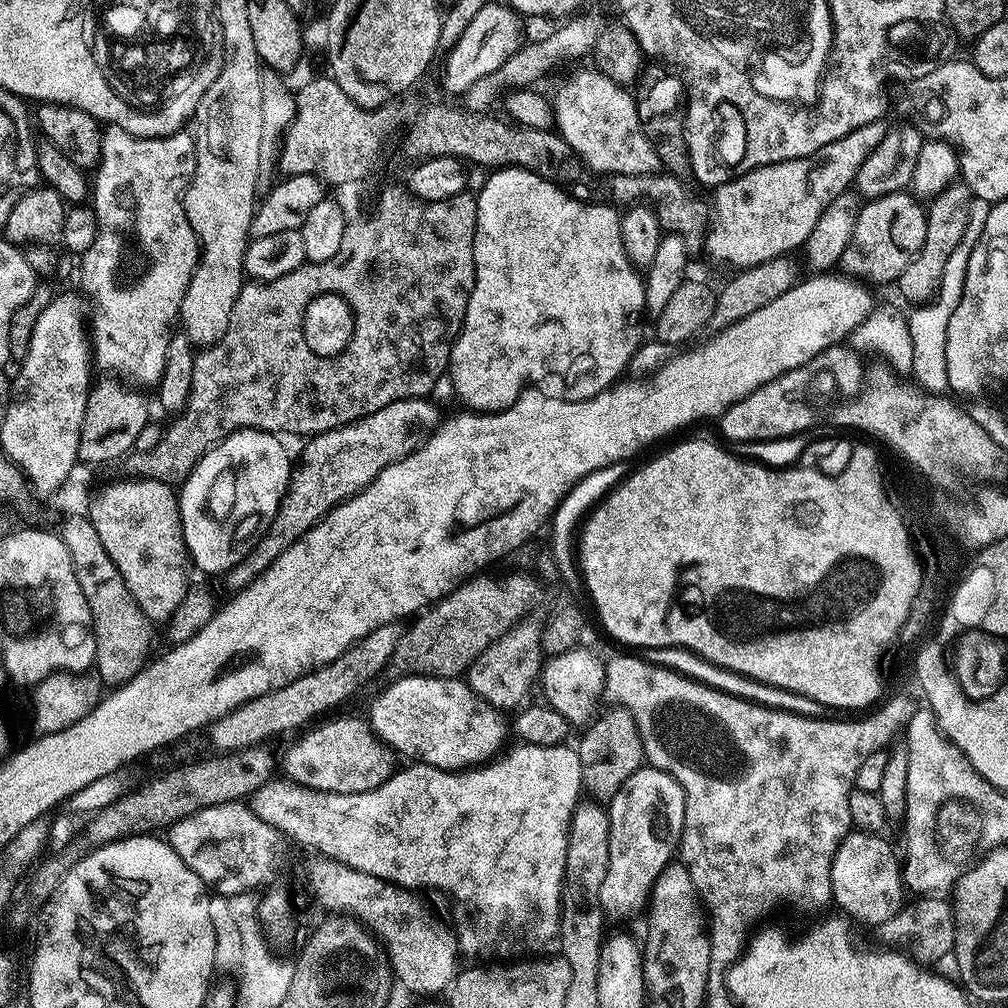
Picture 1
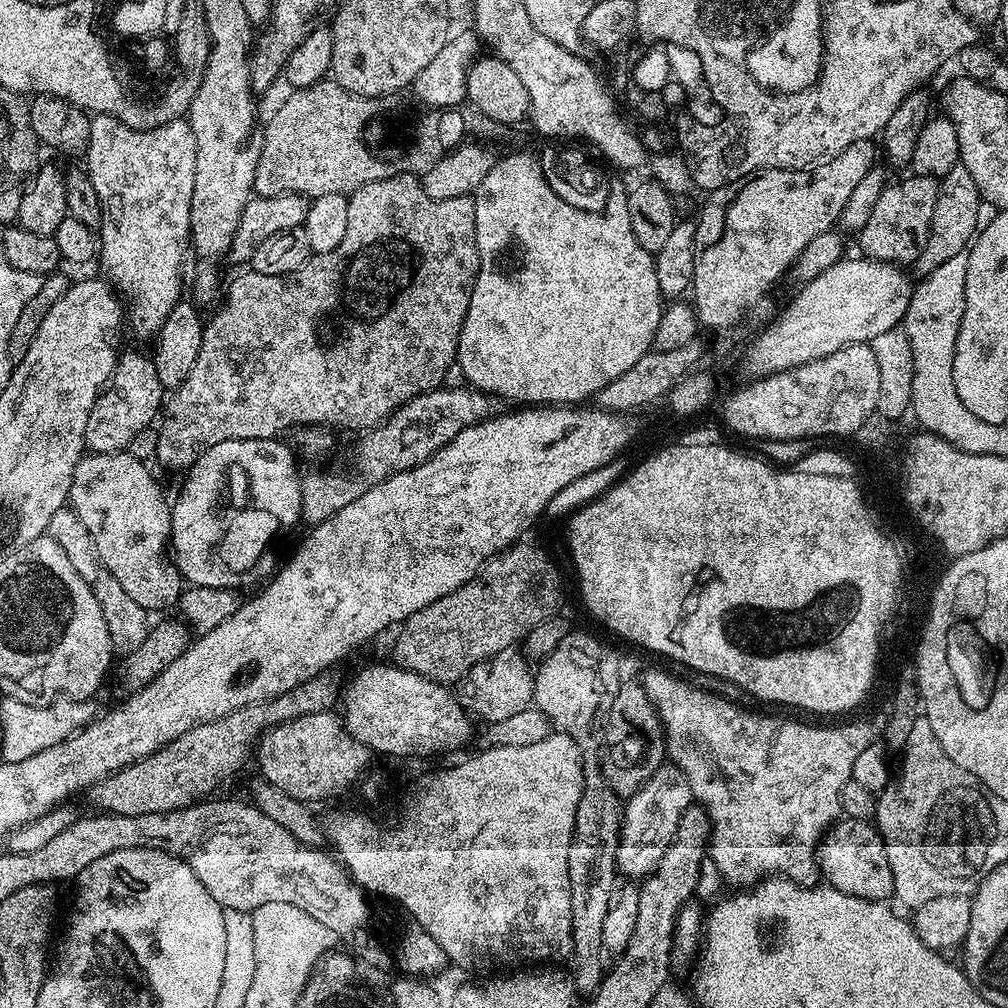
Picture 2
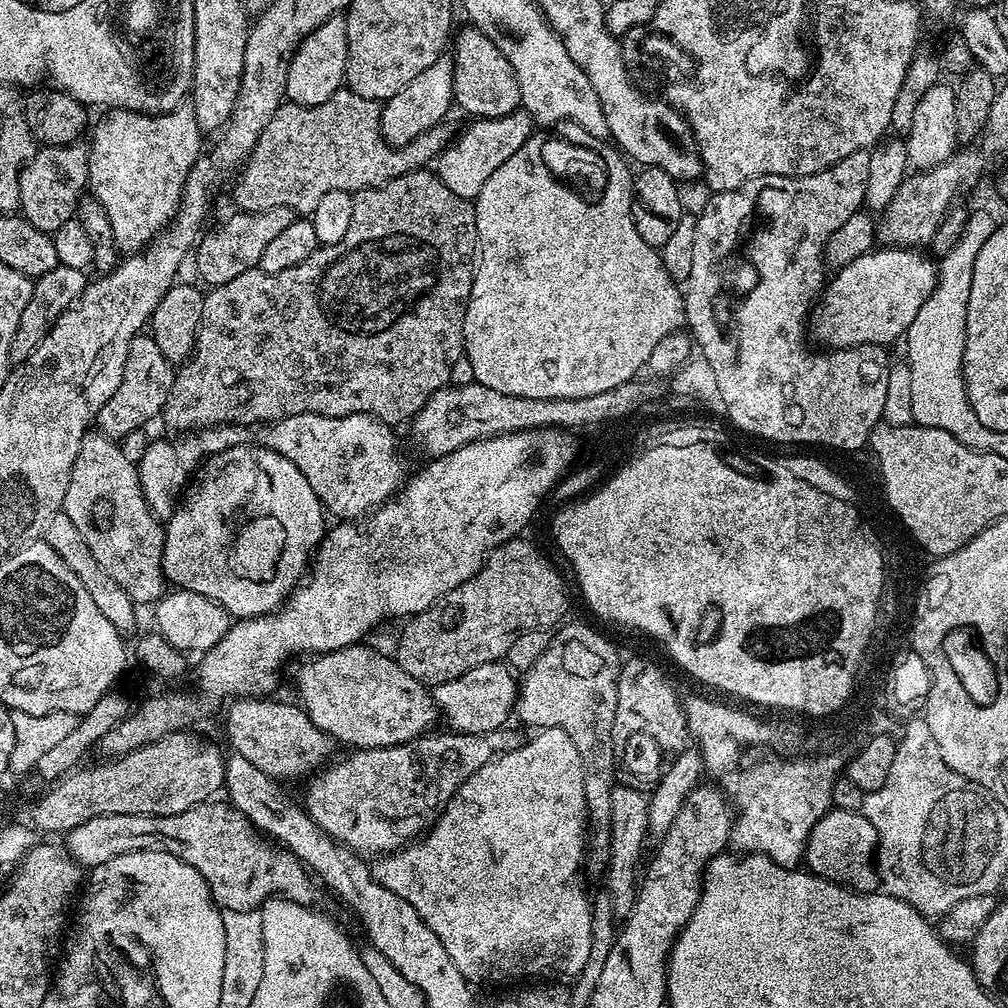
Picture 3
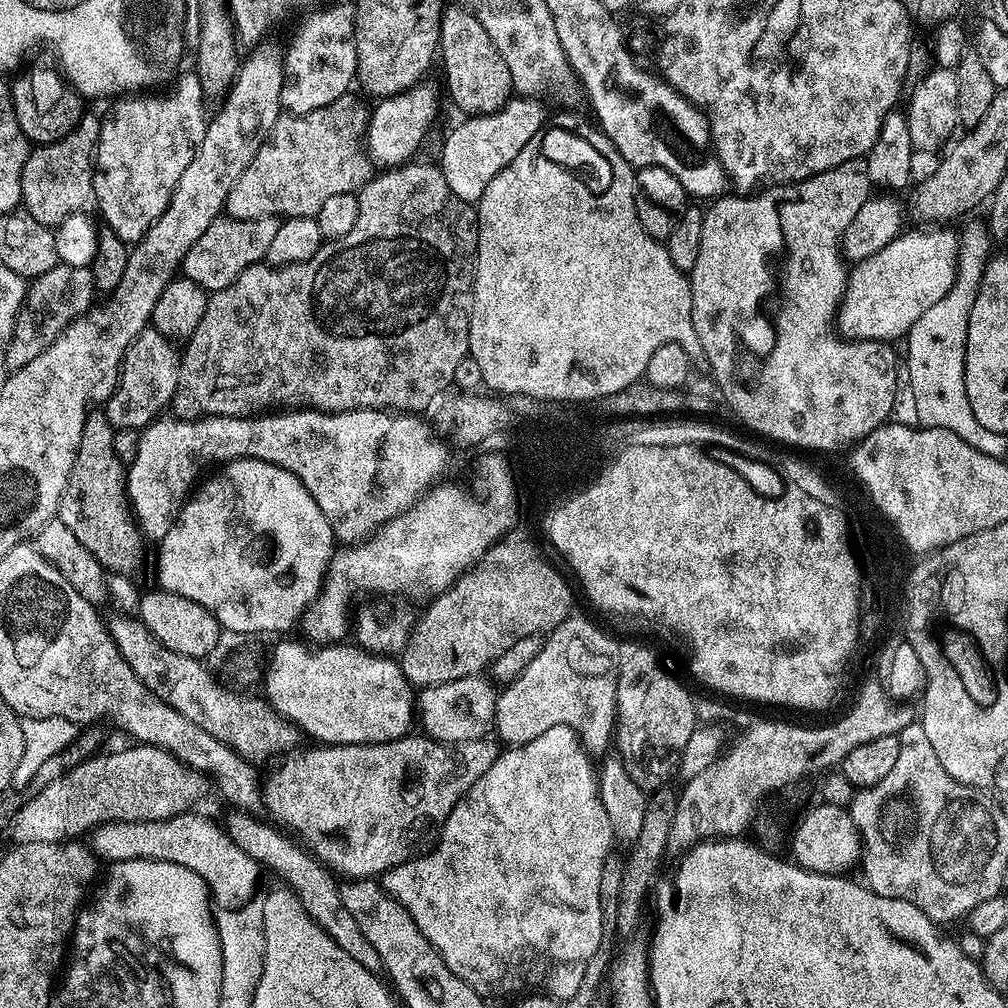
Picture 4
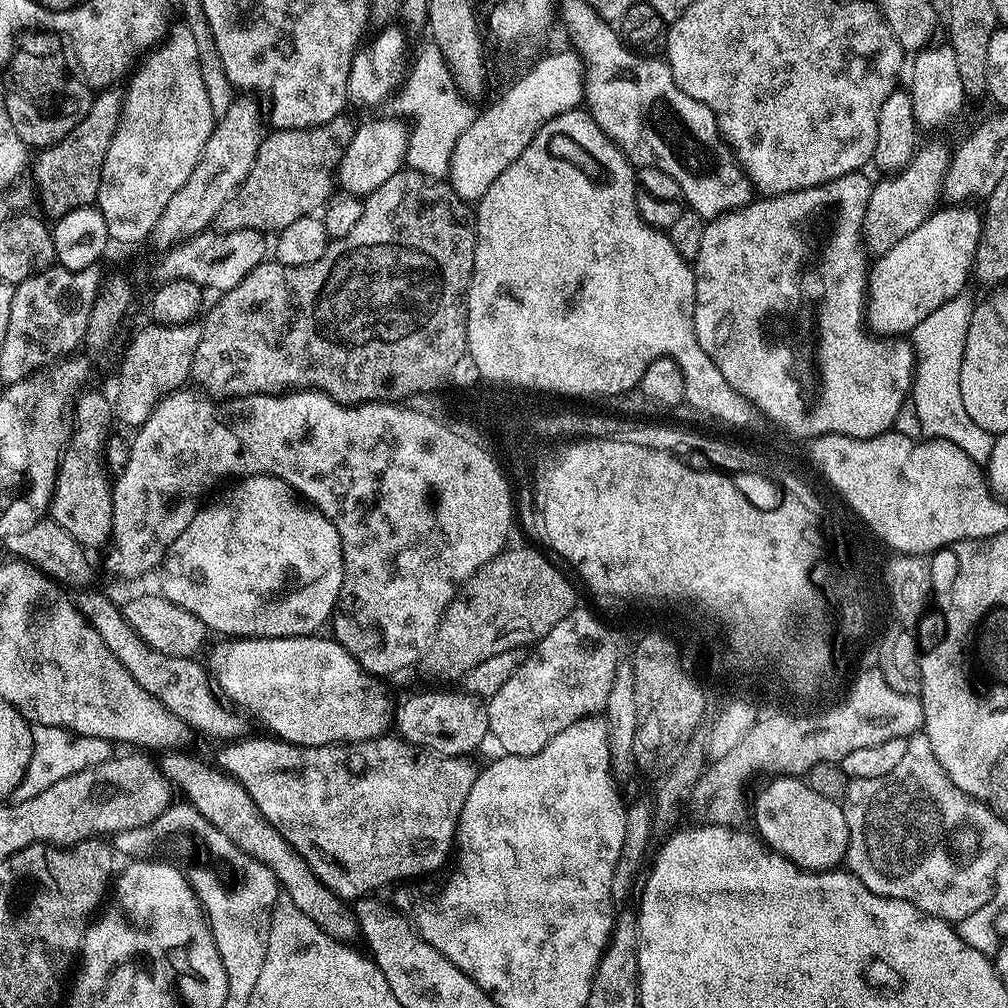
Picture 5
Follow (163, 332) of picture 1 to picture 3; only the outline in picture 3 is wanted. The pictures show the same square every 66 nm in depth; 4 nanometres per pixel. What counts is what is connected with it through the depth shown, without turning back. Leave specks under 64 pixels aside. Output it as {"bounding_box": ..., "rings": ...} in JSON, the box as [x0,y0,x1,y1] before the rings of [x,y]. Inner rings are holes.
{"bounding_box":[87,106,202,254],"rings":[[[181,106],[172,112],[131,112],[121,108],[105,111],[104,116],[90,128],[92,145],[87,145],[88,182],[87,187],[96,201],[103,206],[110,218],[110,230],[114,232],[116,247],[124,254],[136,254],[151,244],[172,219],[180,205],[180,195],[184,189],[190,170],[196,165],[196,159],[202,154],[200,136],[202,129],[198,126],[191,107]]]}

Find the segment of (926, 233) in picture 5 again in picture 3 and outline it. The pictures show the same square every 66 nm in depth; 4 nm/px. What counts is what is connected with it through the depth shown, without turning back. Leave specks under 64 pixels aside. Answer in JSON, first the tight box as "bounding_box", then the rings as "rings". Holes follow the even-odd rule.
{"bounding_box":[810,247,938,350],"rings":[[[877,247],[875,250],[854,258],[846,266],[835,269],[836,276],[827,281],[822,295],[810,316],[810,332],[816,335],[817,345],[827,346],[832,350],[857,348],[859,344],[879,344],[889,346],[896,339],[903,337],[908,331],[910,322],[914,322],[914,314],[922,310],[922,302],[930,298],[936,288],[938,264],[931,255],[923,256],[923,251],[914,248]]]}

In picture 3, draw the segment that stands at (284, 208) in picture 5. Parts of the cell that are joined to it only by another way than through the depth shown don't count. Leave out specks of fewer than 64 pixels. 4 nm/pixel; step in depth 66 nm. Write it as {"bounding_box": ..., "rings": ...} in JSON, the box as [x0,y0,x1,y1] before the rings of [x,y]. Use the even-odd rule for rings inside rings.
{"bounding_box":[235,86,442,214],"rings":[[[342,86],[337,92],[330,94],[330,98],[326,98],[324,102],[316,106],[302,106],[301,104],[291,102],[281,104],[280,109],[274,114],[274,118],[270,118],[270,122],[266,122],[266,130],[262,130],[262,134],[258,138],[254,150],[242,165],[242,171],[244,173],[241,174],[240,181],[236,184],[235,207],[241,212],[261,212],[262,210],[270,210],[274,206],[286,206],[296,214],[310,214],[314,210],[314,206],[318,206],[318,202],[322,199],[322,194],[330,194],[330,190],[342,190],[343,192],[355,194],[364,188],[377,188],[378,186],[382,186],[386,182],[390,182],[394,178],[398,178],[407,172],[418,172],[427,169],[442,151],[442,143],[440,144],[441,129],[435,127],[426,130],[422,134],[418,134],[418,138],[414,138],[408,144],[399,146],[388,144],[384,141],[384,135],[380,133],[380,110],[381,105],[377,101],[371,100],[370,98],[362,98],[362,94],[354,94],[347,86]]]}

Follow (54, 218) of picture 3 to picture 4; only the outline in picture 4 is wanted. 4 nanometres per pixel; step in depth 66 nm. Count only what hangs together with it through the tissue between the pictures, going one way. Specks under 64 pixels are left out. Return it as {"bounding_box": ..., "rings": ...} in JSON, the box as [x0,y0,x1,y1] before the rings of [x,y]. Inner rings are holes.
{"bounding_box":[20,112,101,229],"rings":[[[86,112],[70,134],[56,143],[37,145],[29,151],[23,164],[20,197],[23,209],[29,212],[36,222],[55,229],[66,217],[81,211],[84,204],[91,201],[101,123],[98,116],[96,118],[91,112]]]}

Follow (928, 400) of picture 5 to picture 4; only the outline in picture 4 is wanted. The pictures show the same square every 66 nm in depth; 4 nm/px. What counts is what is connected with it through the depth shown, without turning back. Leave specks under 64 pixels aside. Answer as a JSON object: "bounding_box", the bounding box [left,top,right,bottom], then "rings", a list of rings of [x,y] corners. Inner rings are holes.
{"bounding_box":[906,219,1005,457],"rings":[[[969,219],[964,229],[959,229],[960,249],[956,263],[956,281],[950,290],[946,290],[946,298],[934,302],[918,322],[908,331],[908,355],[906,361],[910,372],[910,385],[914,390],[915,405],[918,406],[918,425],[922,428],[950,430],[962,438],[974,450],[987,456],[1003,457],[1005,433],[986,430],[978,418],[974,418],[974,410],[970,410],[970,402],[966,398],[964,385],[964,363],[966,362],[966,330],[970,322],[970,310],[974,310],[974,298],[978,298],[980,283],[993,253],[994,241],[989,233],[988,225],[983,219]]]}

